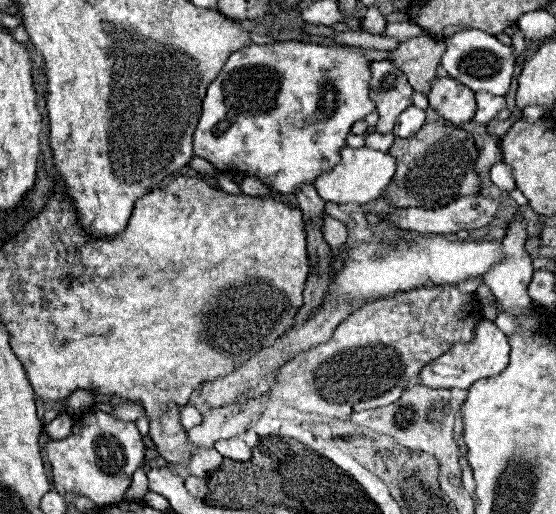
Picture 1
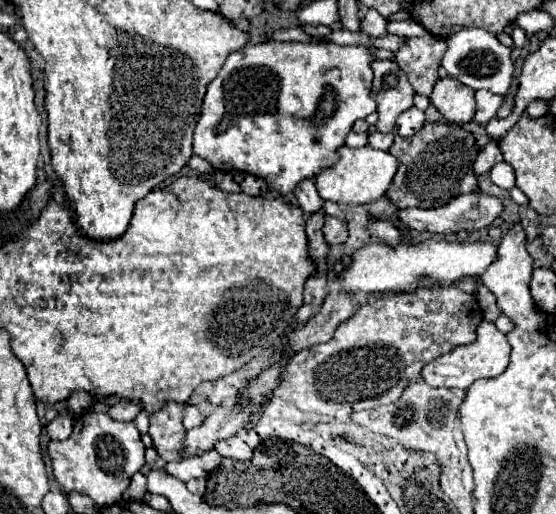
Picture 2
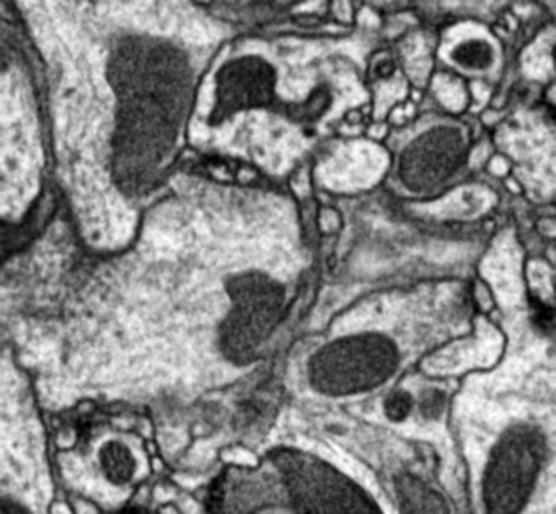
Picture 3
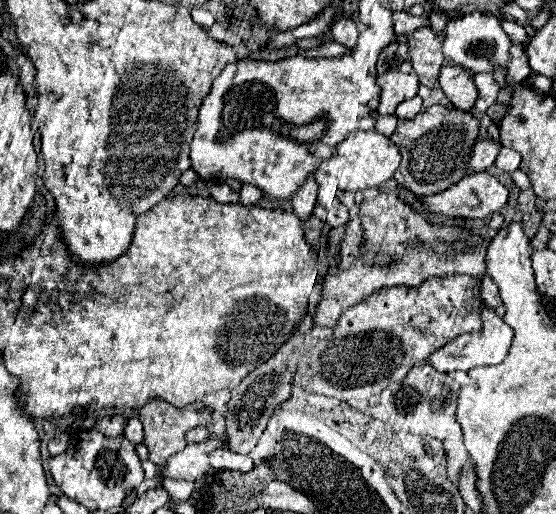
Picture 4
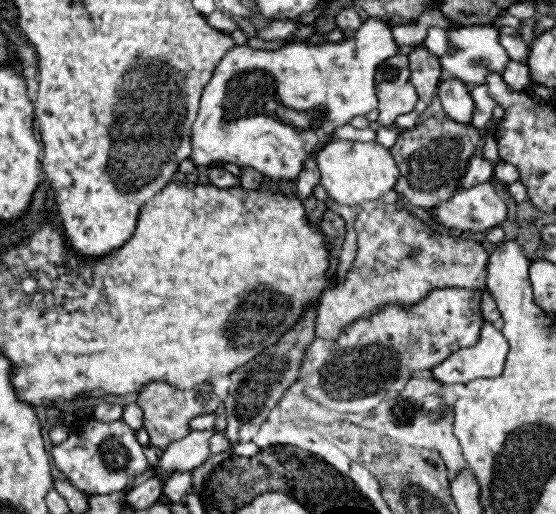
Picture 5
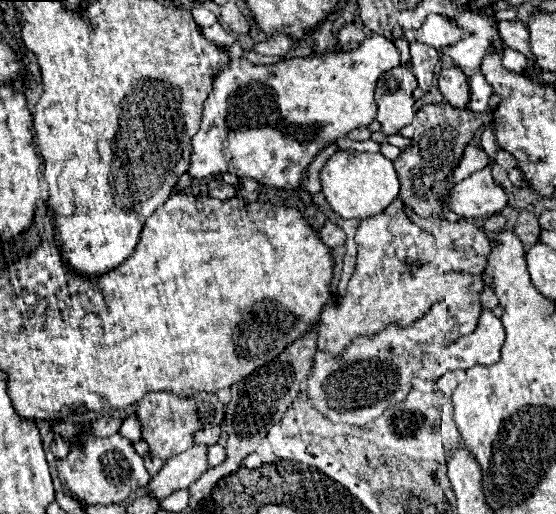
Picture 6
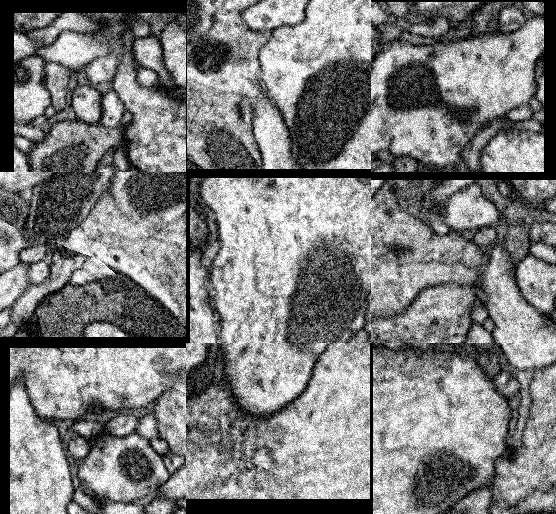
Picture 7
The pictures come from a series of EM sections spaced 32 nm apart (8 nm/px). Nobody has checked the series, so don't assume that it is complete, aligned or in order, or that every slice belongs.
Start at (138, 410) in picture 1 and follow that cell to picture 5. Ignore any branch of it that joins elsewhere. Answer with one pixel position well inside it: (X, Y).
(108, 413)

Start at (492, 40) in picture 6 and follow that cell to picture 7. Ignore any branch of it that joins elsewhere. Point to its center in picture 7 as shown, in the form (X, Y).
(101, 71)

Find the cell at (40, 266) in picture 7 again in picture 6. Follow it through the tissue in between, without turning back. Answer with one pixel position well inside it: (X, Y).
(217, 454)

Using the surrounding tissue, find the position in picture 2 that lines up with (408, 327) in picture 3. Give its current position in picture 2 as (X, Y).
(414, 336)

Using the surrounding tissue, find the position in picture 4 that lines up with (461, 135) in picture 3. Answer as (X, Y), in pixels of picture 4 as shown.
(469, 131)

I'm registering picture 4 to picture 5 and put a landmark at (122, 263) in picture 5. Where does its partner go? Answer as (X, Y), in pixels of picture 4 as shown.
(120, 276)

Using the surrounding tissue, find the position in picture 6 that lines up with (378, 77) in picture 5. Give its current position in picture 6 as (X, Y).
(379, 90)

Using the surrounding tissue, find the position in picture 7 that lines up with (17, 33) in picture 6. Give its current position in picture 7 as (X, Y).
(195, 190)

